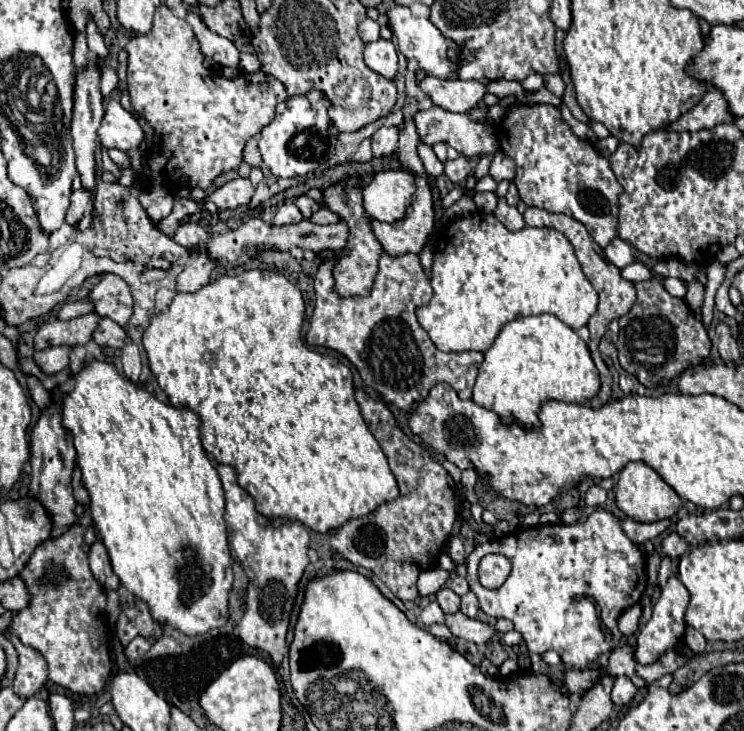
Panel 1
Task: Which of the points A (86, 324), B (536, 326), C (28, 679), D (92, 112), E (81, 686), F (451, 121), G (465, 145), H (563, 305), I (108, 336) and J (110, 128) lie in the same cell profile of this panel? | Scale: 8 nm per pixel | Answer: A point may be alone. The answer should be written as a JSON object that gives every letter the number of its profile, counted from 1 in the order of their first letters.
{"A":1,"B":2,"C":3,"D":4,"E":5,"F":6,"G":6,"H":7,"I":8,"J":9}

